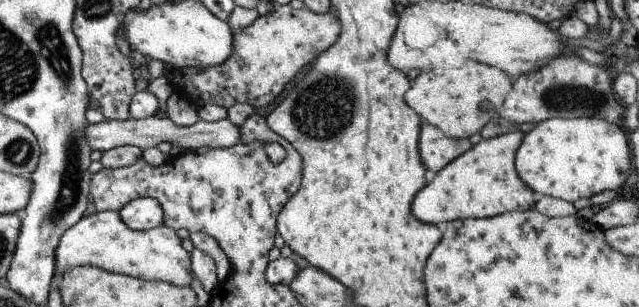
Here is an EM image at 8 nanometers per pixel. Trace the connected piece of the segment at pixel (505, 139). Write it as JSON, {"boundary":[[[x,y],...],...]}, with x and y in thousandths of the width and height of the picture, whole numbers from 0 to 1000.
{"boundary":[[[812,417],[767,453],[754,453],[685,564],[671,573],[671,593],[649,638],[646,704],[659,723],[692,739],[715,713],[768,710],[834,678],[840,629],[818,593],[806,541],[808,489],[818,453],[820,433]]]}

